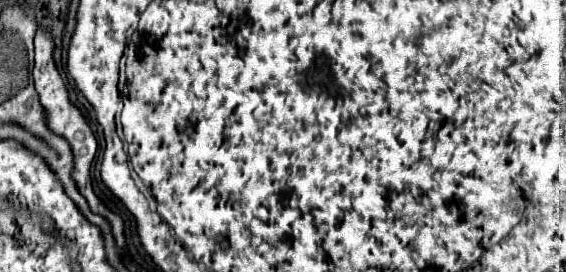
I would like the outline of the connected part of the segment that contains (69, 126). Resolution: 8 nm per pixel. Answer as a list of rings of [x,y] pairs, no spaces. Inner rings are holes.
[[[38,27],[36,31],[36,39],[34,39],[34,45],[36,45],[36,65],[34,65],[34,83],[36,83],[36,91],[40,95],[40,103],[42,107],[46,109],[48,113],[48,125],[52,127],[52,131],[58,131],[60,135],[64,135],[74,151],[74,161],[76,161],[76,167],[74,167],[74,181],[78,183],[78,189],[82,189],[82,195],[86,195],[88,203],[90,203],[90,209],[94,213],[100,213],[104,215],[110,223],[112,223],[112,231],[114,231],[114,237],[116,237],[116,245],[118,248],[126,248],[126,240],[124,236],[124,221],[120,215],[112,213],[92,191],[92,183],[90,183],[90,165],[92,165],[92,159],[94,159],[94,153],[96,153],[96,139],[92,135],[92,129],[88,127],[84,115],[78,111],[76,105],[72,105],[70,97],[68,97],[68,89],[56,69],[56,63],[54,63],[54,37],[48,29],[44,27]]]

